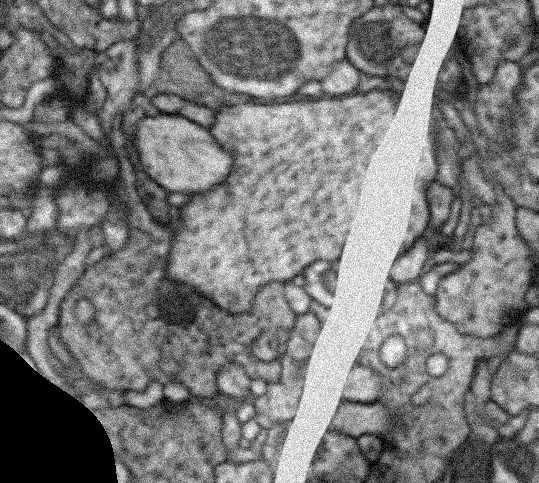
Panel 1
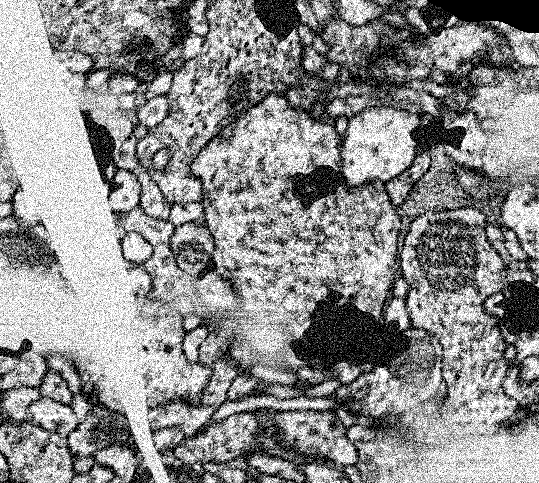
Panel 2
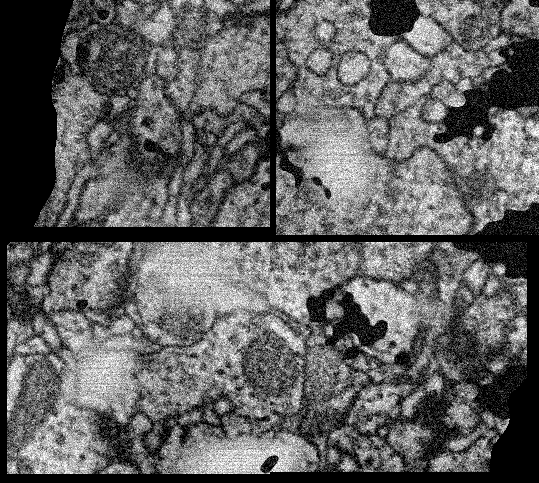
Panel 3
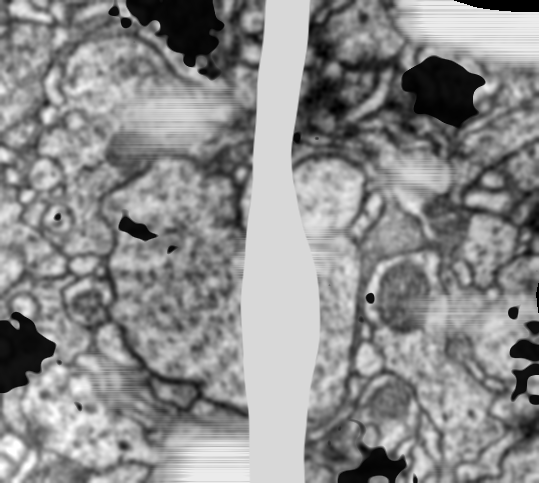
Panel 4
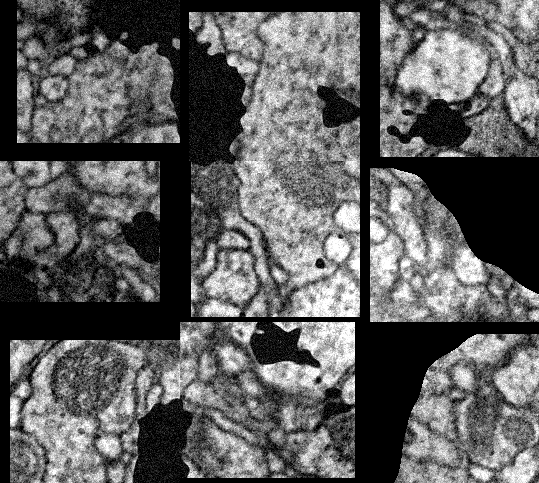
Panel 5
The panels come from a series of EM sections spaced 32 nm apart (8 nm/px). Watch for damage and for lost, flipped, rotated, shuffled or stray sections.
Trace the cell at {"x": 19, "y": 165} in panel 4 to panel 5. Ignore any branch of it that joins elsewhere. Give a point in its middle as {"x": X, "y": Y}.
{"x": 34, "y": 48}

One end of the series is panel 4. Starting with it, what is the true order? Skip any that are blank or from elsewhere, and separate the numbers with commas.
4, 1, 3, 2, 5

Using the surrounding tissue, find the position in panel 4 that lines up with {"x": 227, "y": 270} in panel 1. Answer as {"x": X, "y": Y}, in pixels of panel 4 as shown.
{"x": 147, "y": 206}

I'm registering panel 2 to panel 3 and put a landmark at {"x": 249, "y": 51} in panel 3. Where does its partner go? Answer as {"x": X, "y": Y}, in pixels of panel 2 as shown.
{"x": 145, "y": 361}

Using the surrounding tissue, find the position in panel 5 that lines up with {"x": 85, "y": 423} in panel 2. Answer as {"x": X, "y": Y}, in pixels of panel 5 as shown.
{"x": 52, "y": 183}

